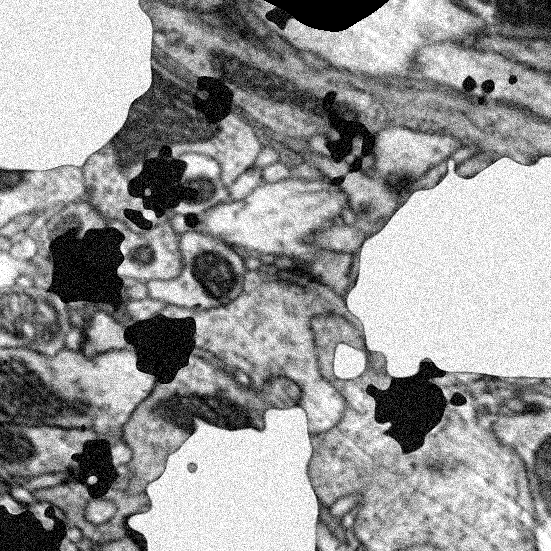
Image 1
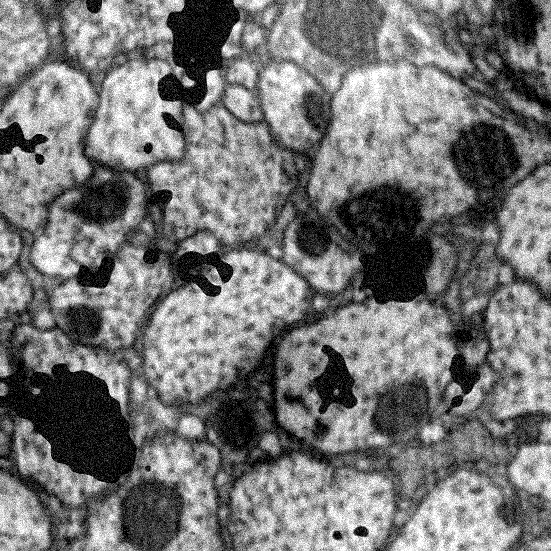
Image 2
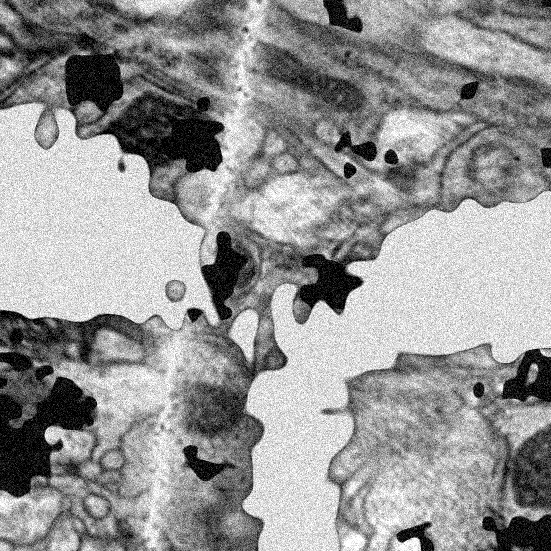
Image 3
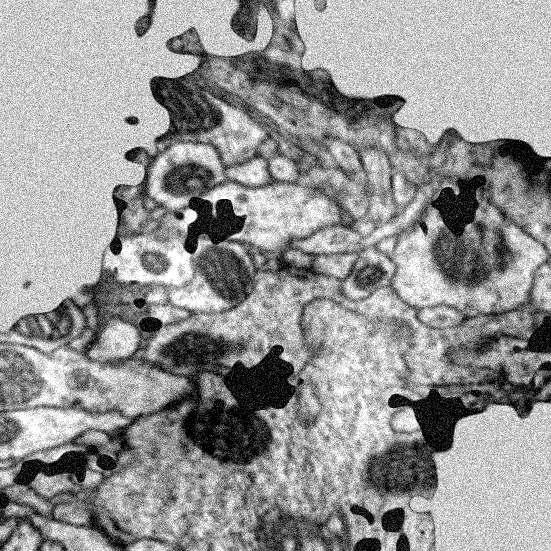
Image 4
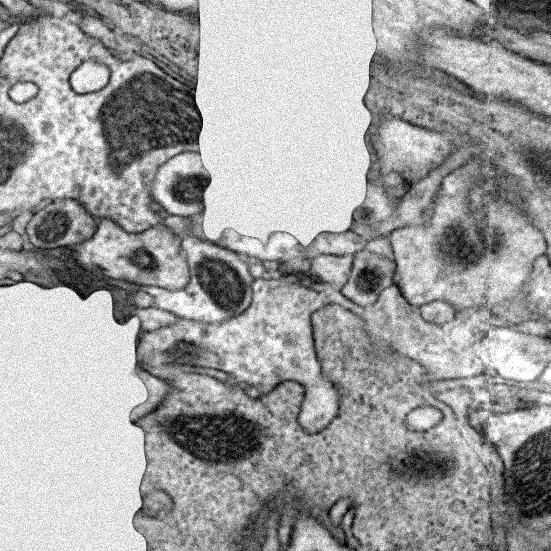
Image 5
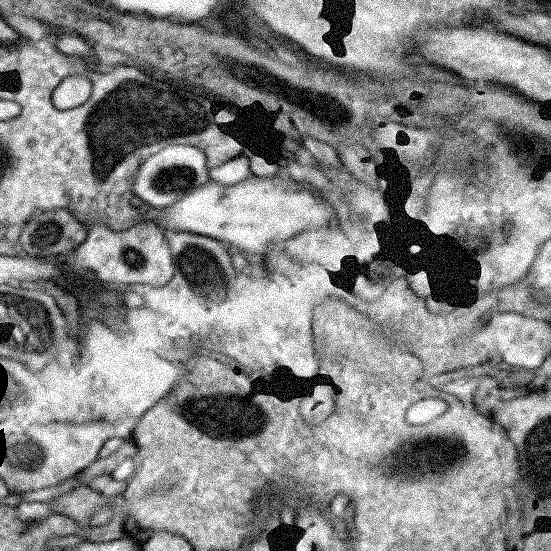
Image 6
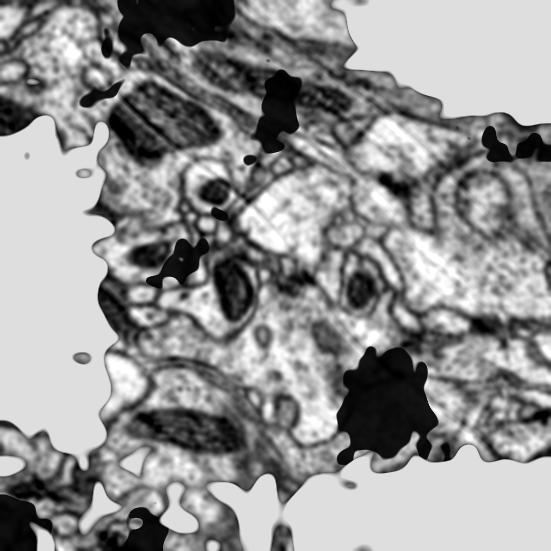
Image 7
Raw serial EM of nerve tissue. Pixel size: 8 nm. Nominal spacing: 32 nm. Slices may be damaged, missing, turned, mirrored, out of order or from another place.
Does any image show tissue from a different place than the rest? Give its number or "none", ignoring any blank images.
2

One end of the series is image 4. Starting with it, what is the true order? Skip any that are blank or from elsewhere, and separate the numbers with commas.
4, 6, 5, 1, 3, 7

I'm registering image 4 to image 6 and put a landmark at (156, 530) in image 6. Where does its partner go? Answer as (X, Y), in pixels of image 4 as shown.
(143, 536)

